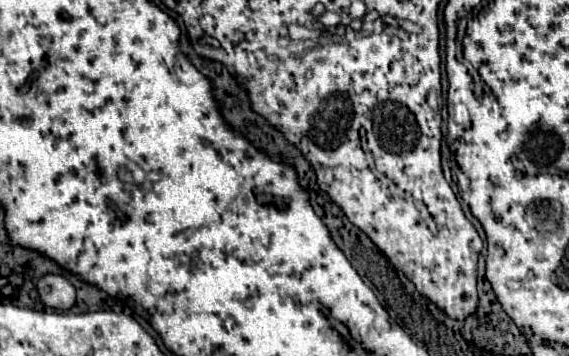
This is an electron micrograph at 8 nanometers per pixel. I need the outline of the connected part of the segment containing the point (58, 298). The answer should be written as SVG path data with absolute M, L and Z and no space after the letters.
M45 275L37 283L45 305L53 309L71 309L75 305L75 287L63 275Z

